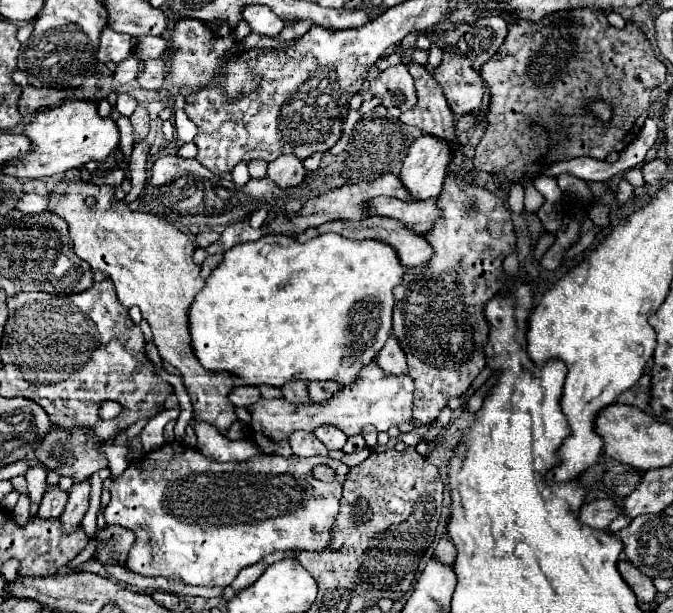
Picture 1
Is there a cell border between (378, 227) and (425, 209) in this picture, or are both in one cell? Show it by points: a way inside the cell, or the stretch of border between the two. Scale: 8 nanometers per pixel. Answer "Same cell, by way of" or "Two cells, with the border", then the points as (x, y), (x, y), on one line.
Two cells, with the border (367, 217), (379, 216), (399, 220), (399, 222), (405, 224), (412, 232), (414, 232), (414, 234), (424, 235)

